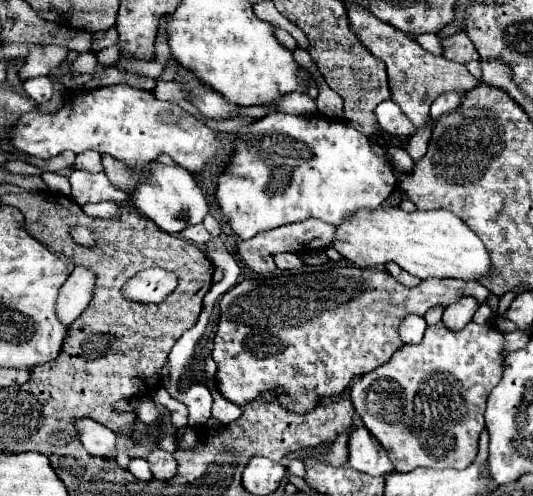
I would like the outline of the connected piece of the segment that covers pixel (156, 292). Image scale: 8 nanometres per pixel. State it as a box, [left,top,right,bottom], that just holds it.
[122,268,178,304]

